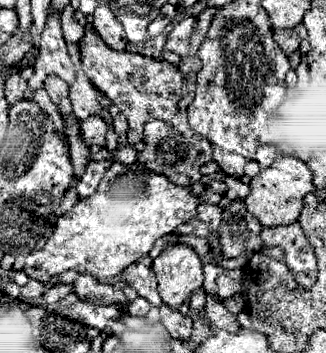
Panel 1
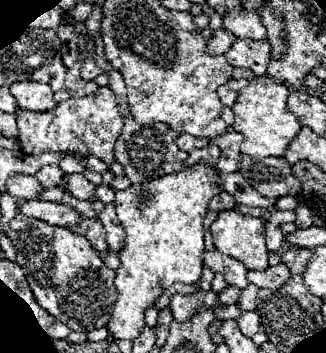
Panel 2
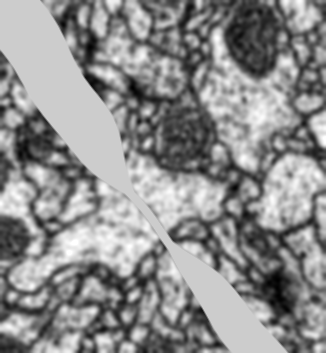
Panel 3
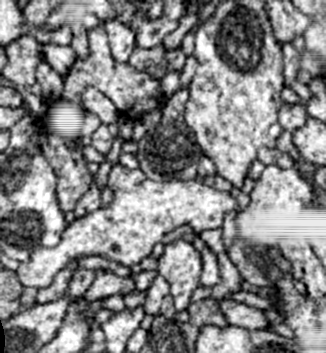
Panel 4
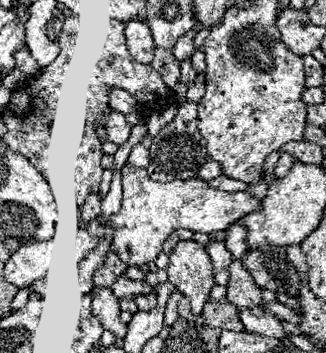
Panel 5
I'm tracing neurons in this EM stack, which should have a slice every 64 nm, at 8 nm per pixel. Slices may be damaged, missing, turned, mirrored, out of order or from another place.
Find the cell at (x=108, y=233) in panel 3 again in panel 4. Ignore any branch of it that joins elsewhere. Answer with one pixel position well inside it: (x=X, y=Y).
(x=145, y=210)

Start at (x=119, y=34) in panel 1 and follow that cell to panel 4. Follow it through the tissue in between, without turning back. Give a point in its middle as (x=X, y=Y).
(x=123, y=40)

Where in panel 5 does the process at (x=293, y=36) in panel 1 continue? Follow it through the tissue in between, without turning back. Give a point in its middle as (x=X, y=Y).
(x=314, y=71)

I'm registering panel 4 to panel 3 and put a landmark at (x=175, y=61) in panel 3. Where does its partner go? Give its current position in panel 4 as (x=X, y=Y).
(x=159, y=76)

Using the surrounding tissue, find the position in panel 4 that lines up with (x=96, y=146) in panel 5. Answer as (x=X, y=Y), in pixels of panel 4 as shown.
(x=83, y=157)

